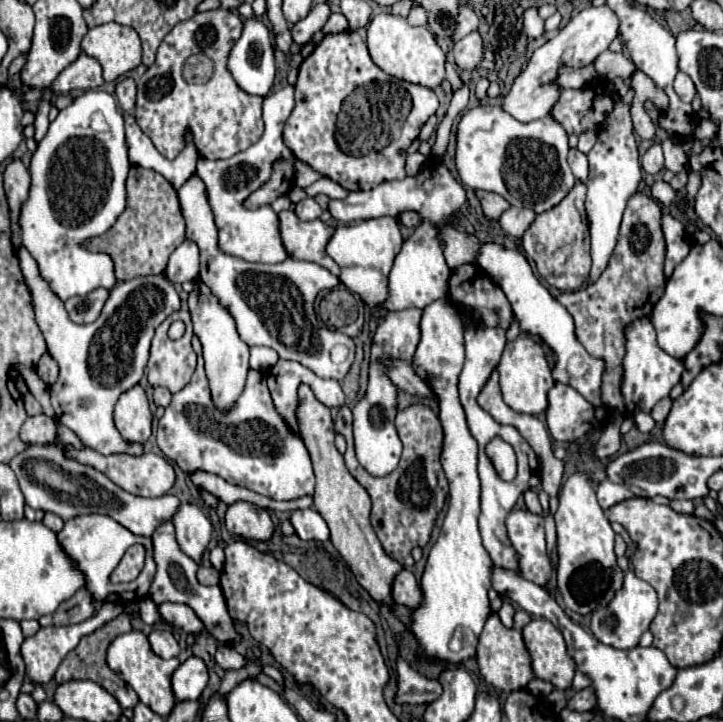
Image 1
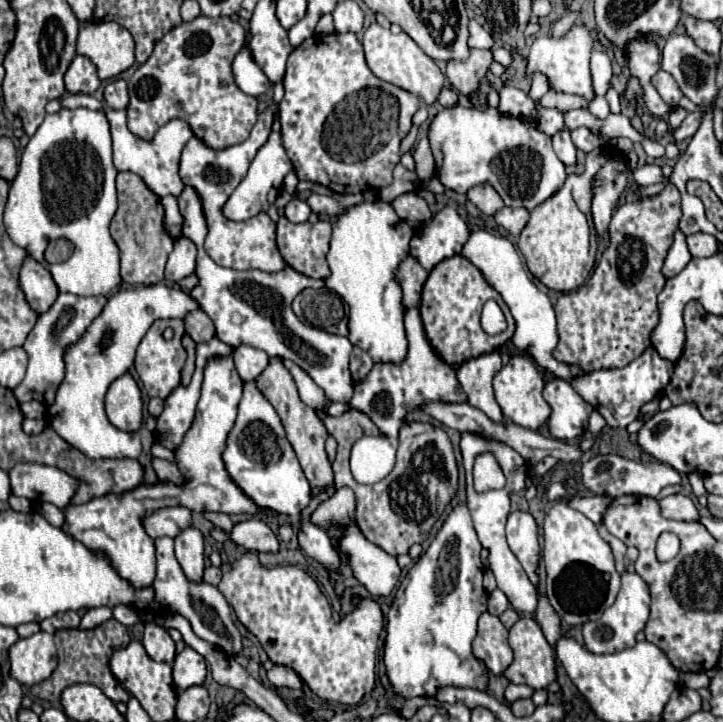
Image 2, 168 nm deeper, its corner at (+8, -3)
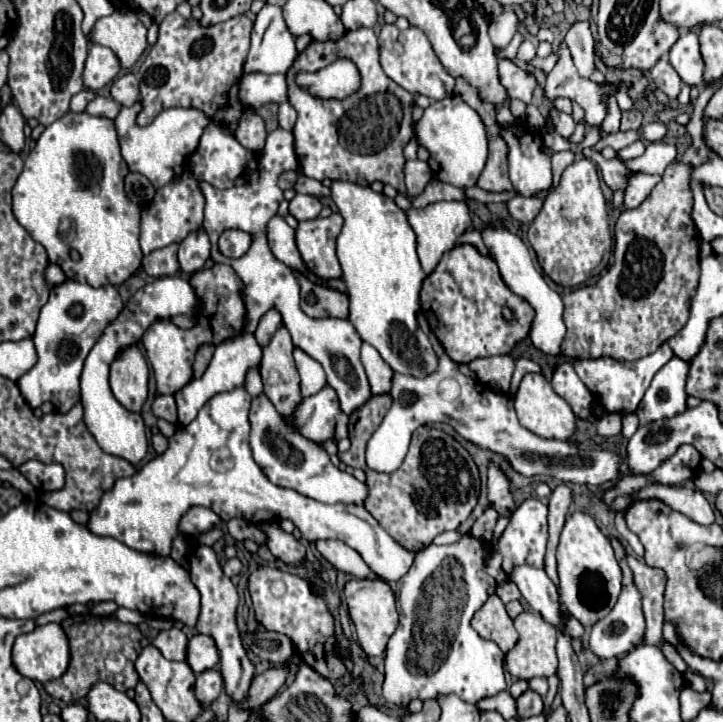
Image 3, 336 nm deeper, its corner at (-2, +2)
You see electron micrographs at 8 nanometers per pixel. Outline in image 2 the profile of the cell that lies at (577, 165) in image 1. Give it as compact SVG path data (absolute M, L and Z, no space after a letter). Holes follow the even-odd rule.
M562 130L562 132L554 134L552 144L554 144L556 156L564 162L564 166L574 166L576 164L576 146L572 144L568 130Z

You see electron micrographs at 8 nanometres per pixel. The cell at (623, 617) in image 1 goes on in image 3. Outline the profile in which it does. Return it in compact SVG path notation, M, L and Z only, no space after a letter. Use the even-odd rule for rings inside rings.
M632 583L632 585L622 587L622 593L620 593L614 609L608 613L608 617L604 617L602 621L598 621L592 627L592 631L590 631L590 649L600 659L620 657L620 655L632 651L644 639L644 631L646 631L646 623L644 623L644 613L642 613L640 591Z

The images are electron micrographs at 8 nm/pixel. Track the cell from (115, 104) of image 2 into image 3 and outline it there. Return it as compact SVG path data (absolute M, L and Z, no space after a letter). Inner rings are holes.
M124 73L124 75L120 75L120 77L112 83L110 93L112 93L112 99L118 101L120 105L132 107L132 105L138 101L138 97L140 97L138 79L134 77L134 73Z

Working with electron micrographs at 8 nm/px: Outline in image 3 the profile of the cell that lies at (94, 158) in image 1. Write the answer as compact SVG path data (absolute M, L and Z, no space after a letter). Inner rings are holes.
M70 111L62 119L54 121L36 141L34 153L26 157L24 171L12 189L14 217L34 241L46 247L50 263L58 265L68 279L76 279L92 287L102 287L104 283L118 285L124 283L140 267L140 207L132 203L124 191L126 173L128 165L120 155L114 121L106 117L92 117L88 113ZM72 249L80 253L78 261L72 261Z

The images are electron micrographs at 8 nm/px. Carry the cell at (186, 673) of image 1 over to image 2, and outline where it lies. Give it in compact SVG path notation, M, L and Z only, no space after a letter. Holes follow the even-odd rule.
M184 648L180 654L176 654L176 662L172 666L172 678L178 690L186 690L192 686L202 686L206 678L206 662L204 658L192 650Z

